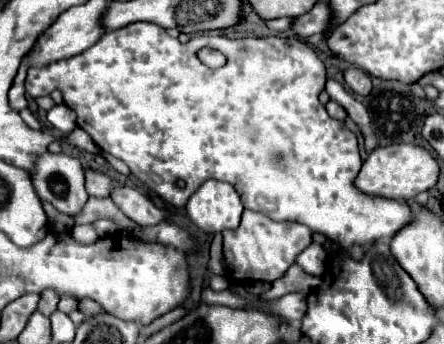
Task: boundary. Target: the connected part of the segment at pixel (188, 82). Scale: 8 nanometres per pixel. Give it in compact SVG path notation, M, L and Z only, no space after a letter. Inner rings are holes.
M136 22L136 24L128 24L124 28L106 32L94 46L90 46L88 50L84 50L82 54L76 54L68 60L58 60L54 64L42 66L42 68L30 68L28 70L28 78L26 78L26 92L32 98L38 96L48 96L52 90L60 90L64 104L68 108L72 108L78 114L78 126L82 130L86 130L90 134L90 138L96 142L96 146L116 158L120 158L130 172L142 180L152 192L156 192L164 202L168 202L174 208L184 208L188 198L192 196L192 192L196 192L196 188L200 188L202 182L214 178L214 180L222 180L228 182L236 188L236 192L242 198L242 204L248 210L254 212L262 212L272 220L292 220L292 222L300 222L304 226L308 226L312 232L320 232L328 238L332 238L334 242L338 242L342 248L352 248L354 244L358 246L366 246L374 240L380 238L392 238L400 228L408 226L410 220L414 220L414 212L410 210L410 204L404 200L386 200L386 198L378 198L378 196L366 196L362 192L358 192L354 188L354 178L358 174L358 168L362 166L360 154L358 154L358 142L356 136L344 128L344 122L338 122L334 118L328 116L326 108L318 102L318 94L324 90L326 84L326 70L324 64L320 62L320 58L316 56L316 52L312 48L308 48L306 44L302 44L298 38L290 36L290 38L226 38L226 36L214 36L214 34L196 34L188 44L182 44L178 38L170 38L166 34L164 28L160 28L158 24L152 22ZM202 48L214 48L220 50L228 62L224 68L212 70L208 66L204 66L198 58L196 52ZM176 180L184 180L186 186L178 188Z

